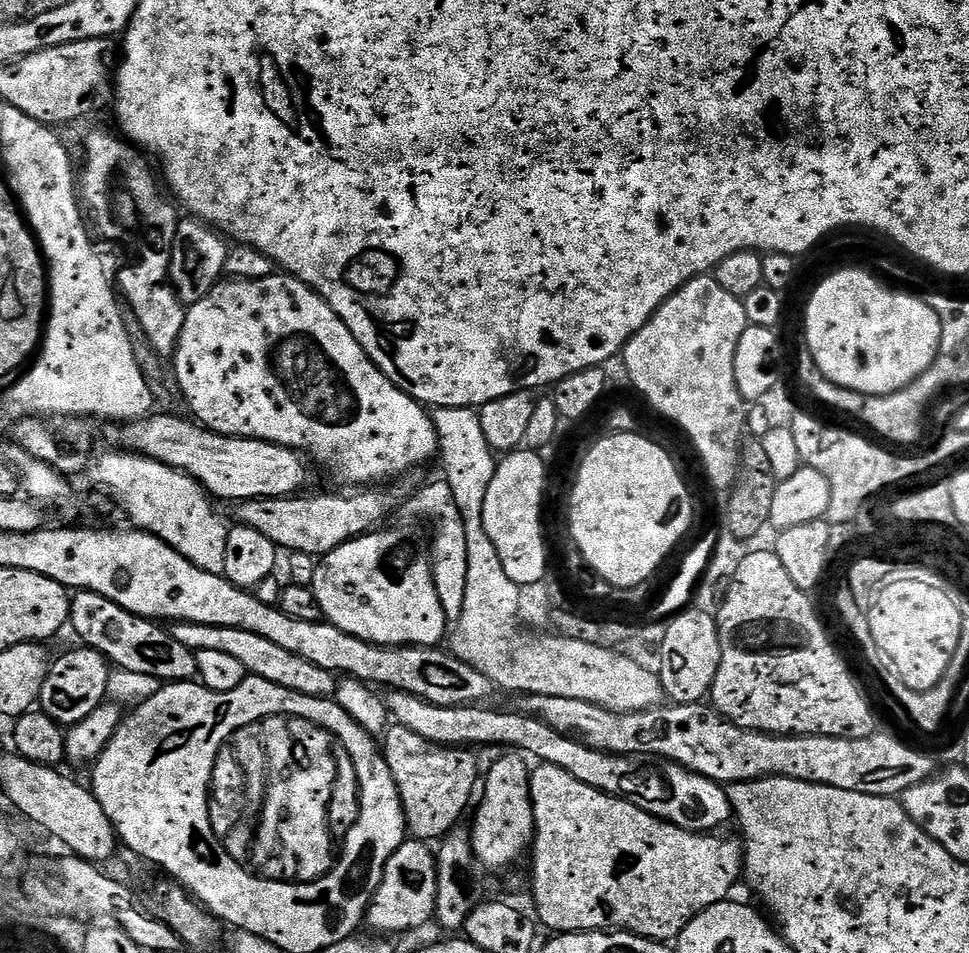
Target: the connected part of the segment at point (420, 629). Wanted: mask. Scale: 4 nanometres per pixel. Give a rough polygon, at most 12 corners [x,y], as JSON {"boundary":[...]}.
{"boundary":[[396,528],[347,540],[310,579],[324,620],[435,648],[432,561]]}

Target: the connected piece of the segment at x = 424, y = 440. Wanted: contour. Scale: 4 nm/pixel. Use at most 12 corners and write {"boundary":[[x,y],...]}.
{"boundary":[[291,274],[187,309],[209,432],[348,486],[440,447],[429,409]]}

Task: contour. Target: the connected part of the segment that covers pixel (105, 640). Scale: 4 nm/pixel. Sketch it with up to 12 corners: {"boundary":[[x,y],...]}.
{"boundary":[[77,591],[77,641],[161,682],[196,676],[167,627]]}

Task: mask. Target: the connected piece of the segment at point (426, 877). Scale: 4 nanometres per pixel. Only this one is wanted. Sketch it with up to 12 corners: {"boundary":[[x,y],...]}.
{"boundary":[[405,839],[368,905],[376,934],[436,914],[436,852]]}

